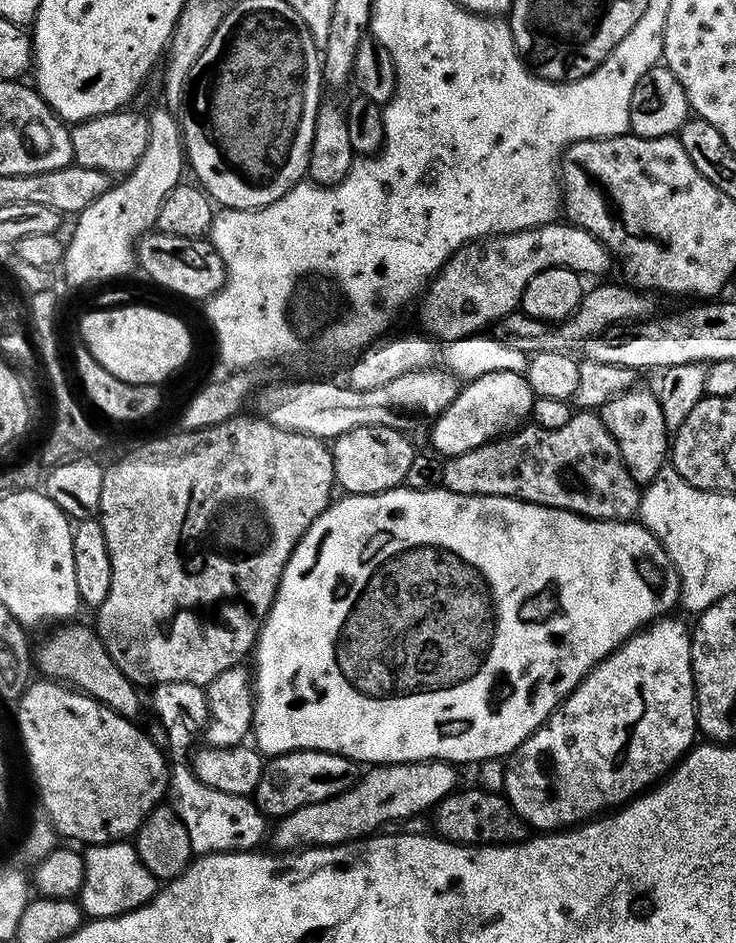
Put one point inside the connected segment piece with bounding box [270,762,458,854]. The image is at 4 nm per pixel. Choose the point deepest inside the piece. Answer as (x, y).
(394, 792)

